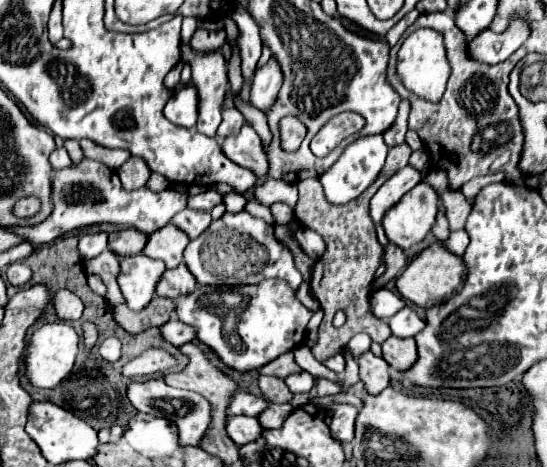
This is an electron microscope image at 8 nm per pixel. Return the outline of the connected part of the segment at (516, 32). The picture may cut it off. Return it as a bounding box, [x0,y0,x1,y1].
[470,17,530,63]

